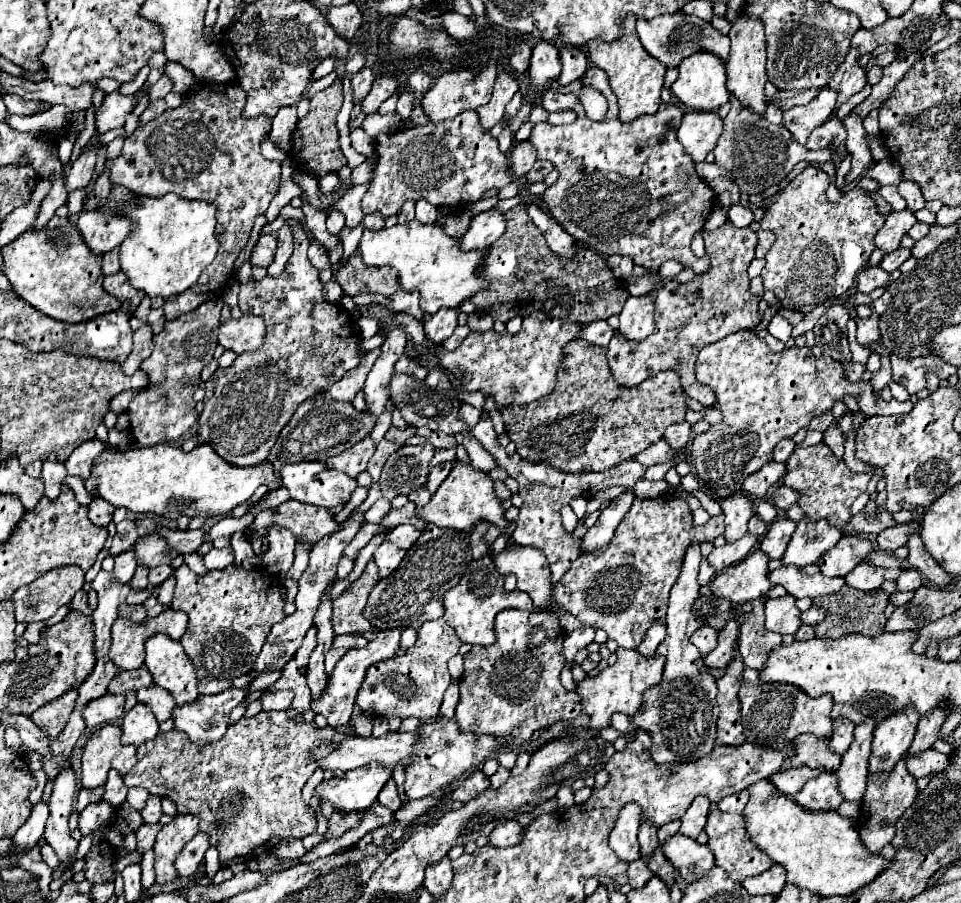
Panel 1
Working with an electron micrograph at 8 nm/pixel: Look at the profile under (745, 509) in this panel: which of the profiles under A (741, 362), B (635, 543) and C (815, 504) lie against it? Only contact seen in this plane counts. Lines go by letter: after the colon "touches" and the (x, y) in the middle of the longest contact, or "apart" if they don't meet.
A: touches (731, 495)
B: touches (723, 523)
C: apart

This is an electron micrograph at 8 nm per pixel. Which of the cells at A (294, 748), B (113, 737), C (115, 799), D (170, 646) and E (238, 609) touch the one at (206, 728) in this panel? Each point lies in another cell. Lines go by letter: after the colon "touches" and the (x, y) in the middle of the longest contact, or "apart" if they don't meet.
A: touches (200, 743)
B: apart
C: apart
D: touches (189, 702)
E: touches (216, 693)

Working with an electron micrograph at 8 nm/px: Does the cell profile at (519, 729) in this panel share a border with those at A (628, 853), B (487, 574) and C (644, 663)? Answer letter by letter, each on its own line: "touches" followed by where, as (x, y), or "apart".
A: apart
B: touches (494, 622)
C: touches (580, 700)

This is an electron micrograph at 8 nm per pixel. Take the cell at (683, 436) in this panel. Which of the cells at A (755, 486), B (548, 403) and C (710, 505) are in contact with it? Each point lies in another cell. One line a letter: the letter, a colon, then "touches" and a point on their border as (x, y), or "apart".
A: apart
B: touches (671, 424)
C: apart

